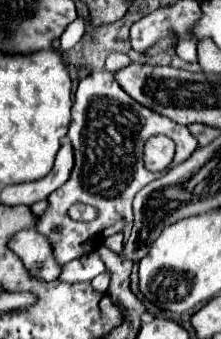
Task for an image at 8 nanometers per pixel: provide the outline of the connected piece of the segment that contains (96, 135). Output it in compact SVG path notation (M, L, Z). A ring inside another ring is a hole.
M92 72L84 80L80 80L72 104L72 122L68 130L68 140L74 146L76 164L68 182L48 196L50 208L36 224L36 230L52 240L58 262L66 264L92 252L96 248L98 232L106 232L108 238L110 234L120 232L128 222L132 222L134 194L160 176L148 172L142 160L144 142L156 132L166 134L176 144L176 154L170 166L178 166L198 148L196 138L186 126L180 126L148 110L146 106L140 106L136 100L124 94L114 74ZM76 202L96 208L98 218L92 222L74 222L66 218L66 210L70 208L70 204Z

